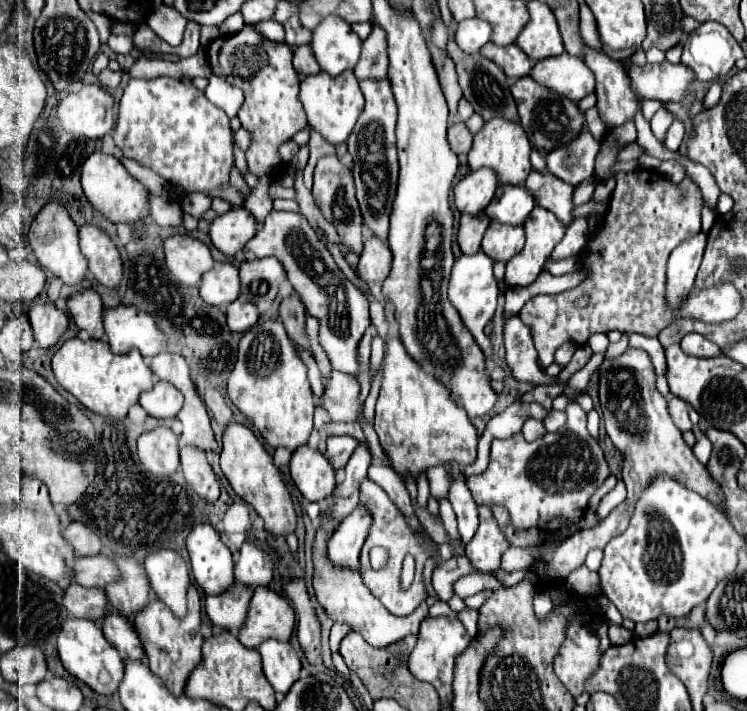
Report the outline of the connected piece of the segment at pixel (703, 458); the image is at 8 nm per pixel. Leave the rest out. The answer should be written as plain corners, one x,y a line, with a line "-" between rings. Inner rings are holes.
694,428
694,436
696,436
696,444
692,446
692,450
694,450
696,458
702,464
708,464
708,458
710,458
710,452
712,452
712,444
710,444
710,440
698,428

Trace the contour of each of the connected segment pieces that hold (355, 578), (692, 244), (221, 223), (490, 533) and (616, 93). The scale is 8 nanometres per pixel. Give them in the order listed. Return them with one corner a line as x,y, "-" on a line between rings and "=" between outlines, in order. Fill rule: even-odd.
326,508
320,514
320,528
314,536
314,548
312,548
314,592
316,592
316,598
318,598
320,606
324,608
324,612
334,622
346,622
350,626
350,630
362,634
364,640
374,648
386,648
392,642
398,642
408,634
418,634
418,626
420,626
422,618
428,616
428,604
426,602
420,602
420,606
410,616
404,616
404,618
394,616
394,614
386,612
386,608
382,604
378,604
378,598
374,598
374,594
364,586
358,570
336,566
336,564
330,562
330,558
326,556
328,554
328,540
338,530
338,526
340,526
340,522
332,516
330,508
=
702,213
702,232
678,246
668,260
668,282
666,282
666,300
676,312
682,302
686,300
688,292
694,286
694,278
698,272
698,266
702,262
702,252
706,246
706,234
710,231
716,215
713,213
=
232,208
230,212
218,216
210,226
212,244
226,256
240,252
248,240
256,234
256,220
244,208
=
480,506
478,512
480,512
480,528
476,536
466,544
466,556
470,558
476,570
491,573
499,568
500,558
510,548
510,542
500,530
492,510
486,510
486,506
=
584,46
584,62
596,76
596,106
604,124
616,128
626,120
632,120
638,108
638,98
630,90
630,80
624,66
602,54
602,50
590,46

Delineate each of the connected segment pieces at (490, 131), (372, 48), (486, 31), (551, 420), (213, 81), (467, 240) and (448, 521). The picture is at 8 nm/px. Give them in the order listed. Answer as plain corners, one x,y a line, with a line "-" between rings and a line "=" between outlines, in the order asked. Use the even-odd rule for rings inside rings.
492,118
474,136
474,144
468,152
468,166
472,172
480,170
480,168
490,168
498,176
500,184
514,184
514,186
524,184
528,172
532,170
532,166
530,166
530,142
526,138
526,132
516,122
508,122
504,118
=
374,26
370,38
364,40
360,60
354,66
354,76
358,80
364,80
364,78
382,80
382,78
386,78
386,68
388,68
388,62
386,62
386,34
384,34
382,28
=
470,18
470,20
462,20
456,26
454,32
454,40
458,44
458,48
466,54
474,54
478,52
486,42
490,42
490,24
480,20
480,18
=
552,410
546,420
544,420
544,426
548,432
556,432
558,428
562,428
566,424
566,414
564,412
558,412
558,410
=
210,76
210,84
206,88
206,98
214,104
218,104
230,118
234,118
244,102
244,94
242,90
238,90
236,86
228,84
224,78
218,76
=
462,214
458,234
456,234
462,254
476,254
480,250
480,242
488,224
490,224
490,218
486,218
484,214
478,214
478,216
=
440,500
440,514
442,514
442,520
444,520
444,530
450,538
454,538
462,548
464,548
464,542
458,534
458,528
456,528
456,516
454,516
454,510
450,506
448,500

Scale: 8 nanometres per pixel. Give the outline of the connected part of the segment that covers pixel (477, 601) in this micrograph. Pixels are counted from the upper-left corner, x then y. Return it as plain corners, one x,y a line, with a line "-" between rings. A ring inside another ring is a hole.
482,590
482,592
474,594
474,596
464,598
464,604
466,604
468,608
480,608
480,606
486,602
486,598
490,598
490,594
492,594
492,590

